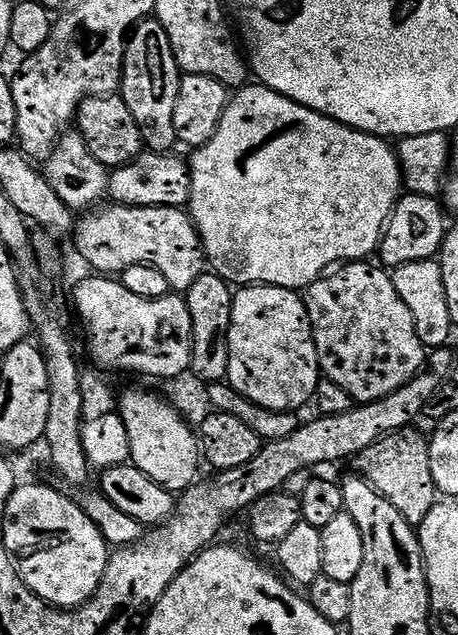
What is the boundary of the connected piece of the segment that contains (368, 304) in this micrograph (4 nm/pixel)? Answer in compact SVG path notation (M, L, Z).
M366 261L354 263L355 275L352 278L320 277L319 281L307 287L305 301L307 313L311 315L311 331L315 347L319 350L322 373L355 402L379 404L392 394L400 393L406 382L413 381L415 373L428 361L429 354L419 338L413 312L409 312L409 308L405 308L405 300L397 296L391 274L367 265L371 264Z

